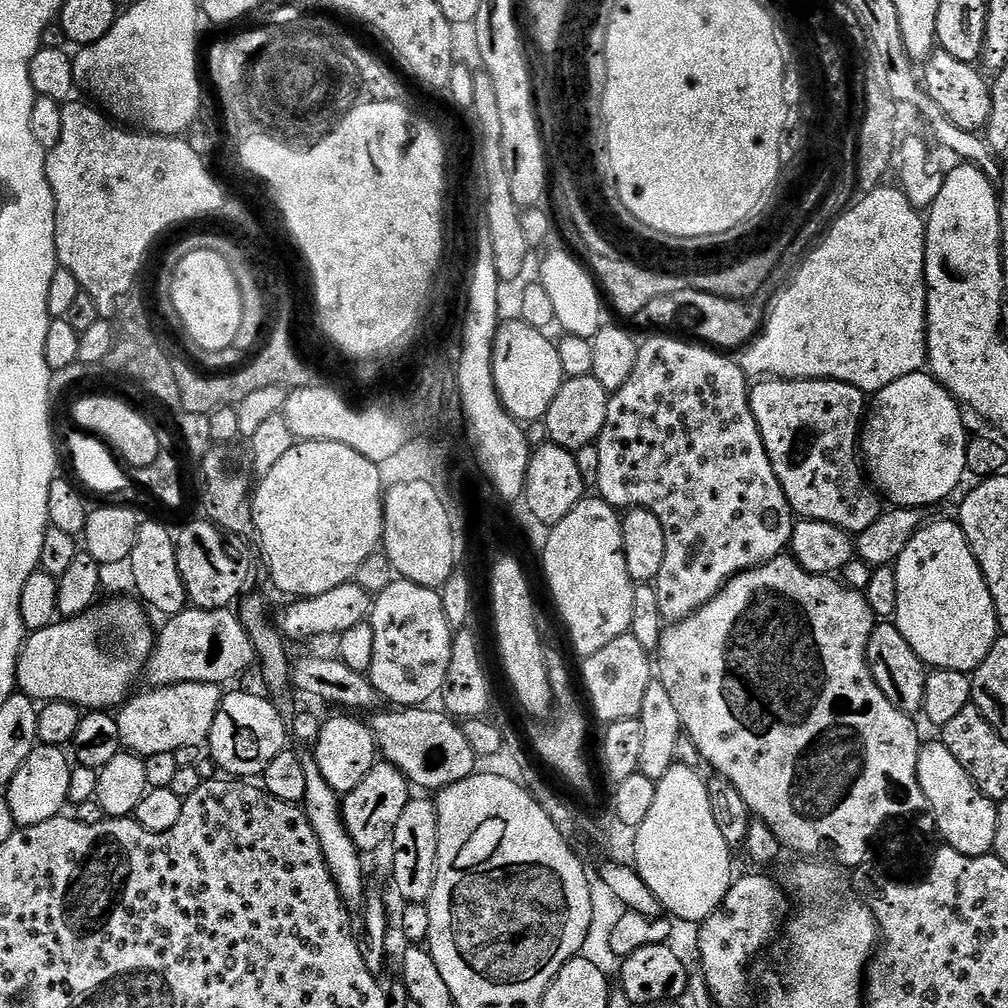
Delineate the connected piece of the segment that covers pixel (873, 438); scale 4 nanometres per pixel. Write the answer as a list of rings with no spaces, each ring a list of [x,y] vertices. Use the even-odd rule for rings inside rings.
[[[927,371],[906,374],[906,378],[890,382],[890,386],[875,393],[873,400],[876,401],[873,404],[871,401],[867,409],[858,445],[866,465],[867,479],[879,489],[889,505],[897,508],[928,510],[931,504],[942,503],[966,479],[966,452],[970,432],[964,429],[965,413],[961,405]]]

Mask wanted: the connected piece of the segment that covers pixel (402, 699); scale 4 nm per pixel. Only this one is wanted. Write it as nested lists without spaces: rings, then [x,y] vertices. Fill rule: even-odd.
[[[403,578],[393,579],[386,590],[375,593],[370,623],[374,632],[373,661],[370,662],[366,673],[372,681],[378,695],[392,706],[415,708],[427,705],[444,691],[446,674],[450,670],[450,654],[452,653],[452,638],[454,629],[447,621],[446,613],[442,608],[442,598],[435,588],[418,586],[414,582]]]

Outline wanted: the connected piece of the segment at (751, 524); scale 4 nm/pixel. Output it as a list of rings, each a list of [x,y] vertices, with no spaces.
[[[672,334],[649,336],[652,337],[640,344],[638,362],[634,362],[634,374],[630,374],[624,385],[608,397],[606,426],[602,426],[600,439],[595,443],[598,450],[598,482],[594,488],[595,491],[600,491],[597,492],[599,499],[605,500],[613,508],[645,508],[650,510],[650,514],[654,514],[654,518],[658,518],[658,522],[662,522],[662,534],[666,534],[666,558],[662,558],[662,570],[658,570],[654,587],[663,619],[675,622],[685,620],[687,616],[706,606],[706,602],[713,600],[739,572],[756,568],[781,555],[792,543],[794,513],[766,454],[766,446],[762,442],[762,434],[750,406],[750,380],[740,369],[739,363],[733,357],[732,360],[728,357],[731,355],[713,350],[700,342],[689,342]]]

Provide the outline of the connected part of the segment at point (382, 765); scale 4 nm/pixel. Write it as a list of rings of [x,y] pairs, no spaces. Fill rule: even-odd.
[[[377,762],[372,767],[370,774],[354,786],[354,790],[343,793],[340,805],[341,818],[348,831],[348,836],[361,853],[367,854],[375,848],[380,848],[389,843],[392,839],[392,831],[402,818],[402,810],[406,810],[410,799],[410,783],[394,765],[387,762]]]

